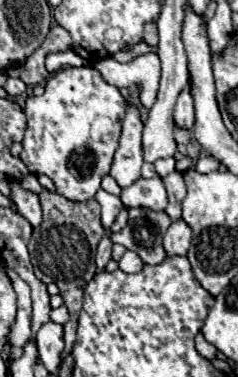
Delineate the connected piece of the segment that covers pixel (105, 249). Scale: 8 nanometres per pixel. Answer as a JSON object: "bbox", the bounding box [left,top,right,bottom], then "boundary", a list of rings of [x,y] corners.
{"bbox":[97,236,113,272],"boundary":[[[103,236],[97,248],[97,272],[103,272],[105,264],[111,260],[111,246],[113,242],[109,240],[109,236]]]}

